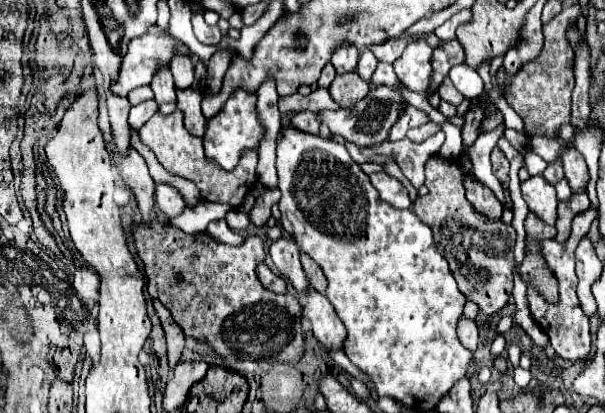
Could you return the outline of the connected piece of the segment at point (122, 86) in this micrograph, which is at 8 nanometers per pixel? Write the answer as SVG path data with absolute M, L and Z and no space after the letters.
M147 32L135 40L131 40L129 50L123 58L119 80L111 84L115 94L127 96L133 88L151 84L153 76L159 68L169 66L173 54L183 54L195 58L195 54L171 34L161 32Z

